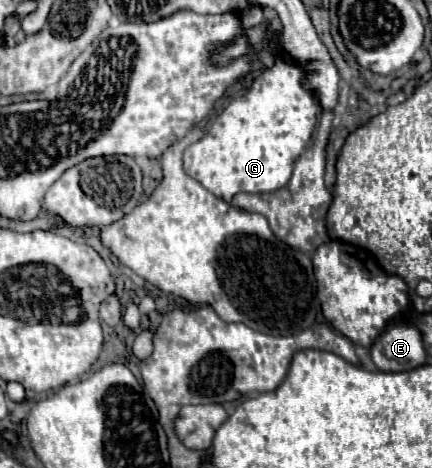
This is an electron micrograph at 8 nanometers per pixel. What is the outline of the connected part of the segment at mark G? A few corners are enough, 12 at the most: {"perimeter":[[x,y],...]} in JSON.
{"perimeter":[[275,64],[185,150],[215,196],[287,184],[321,110]]}

